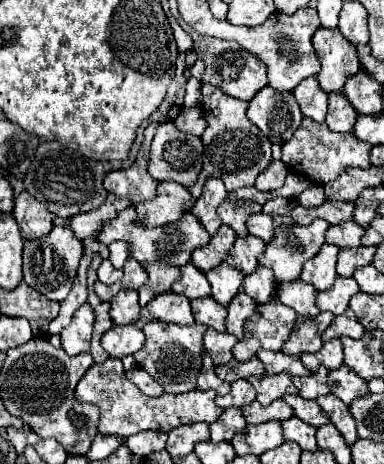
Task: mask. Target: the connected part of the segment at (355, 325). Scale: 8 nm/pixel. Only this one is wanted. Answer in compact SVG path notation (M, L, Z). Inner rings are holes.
M347 308L345 314L339 314L333 318L331 326L323 332L323 342L329 342L331 338L341 338L341 336L349 336L353 340L361 338L365 334L363 326L359 324L357 316Z

